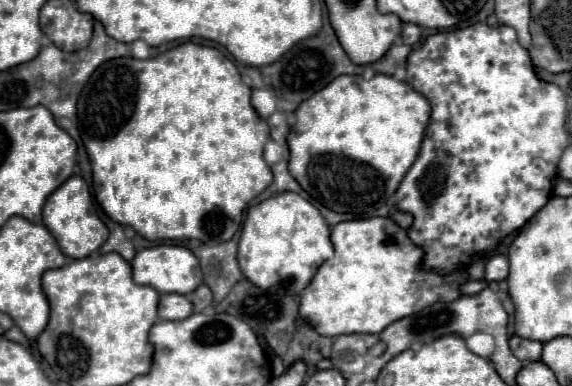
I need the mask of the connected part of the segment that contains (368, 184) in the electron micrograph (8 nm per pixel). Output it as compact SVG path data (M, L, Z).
M351 74L337 76L323 90L303 100L295 110L295 124L287 136L289 172L299 186L313 196L315 202L333 212L349 212L353 216L365 218L377 210L377 202L381 208L395 194L405 172L415 162L429 114L429 100L415 92L411 84L395 80L389 74L375 74L371 80Z

